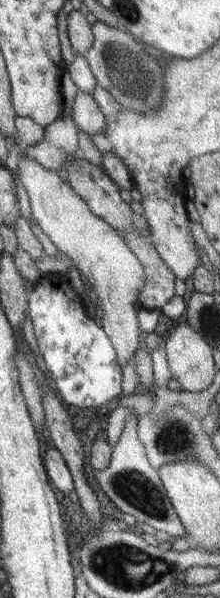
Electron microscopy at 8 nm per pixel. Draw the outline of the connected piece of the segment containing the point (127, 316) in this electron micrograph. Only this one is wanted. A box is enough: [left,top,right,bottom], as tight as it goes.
[17,155,145,367]

